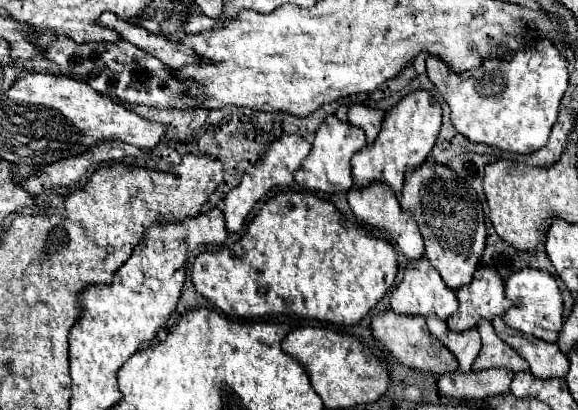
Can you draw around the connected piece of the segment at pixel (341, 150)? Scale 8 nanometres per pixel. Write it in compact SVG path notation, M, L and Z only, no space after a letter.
M328 115L316 131L312 151L308 153L308 157L302 161L302 165L298 167L298 171L294 175L296 183L306 191L316 191L316 193L348 191L352 187L350 159L364 145L366 145L366 135L362 129L340 121L336 115Z

